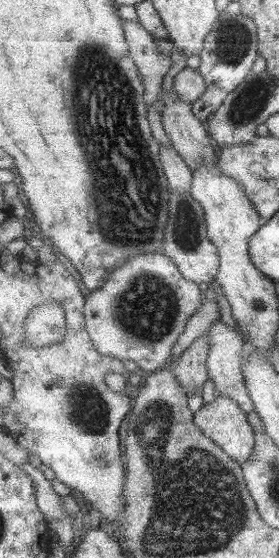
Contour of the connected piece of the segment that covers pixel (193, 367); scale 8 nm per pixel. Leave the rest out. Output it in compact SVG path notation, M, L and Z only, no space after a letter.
M206 333L188 347L178 360L171 361L174 374L178 376L178 382L185 387L189 396L203 389L203 385L210 380L210 371L207 367L210 349L208 333Z

